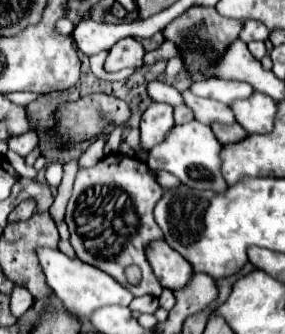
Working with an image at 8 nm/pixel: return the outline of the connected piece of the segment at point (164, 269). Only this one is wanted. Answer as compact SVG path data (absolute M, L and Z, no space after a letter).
M165 241L163 243L153 243L147 251L149 263L153 267L153 273L157 275L159 283L165 289L179 291L183 289L191 277L193 277L193 267L187 259L183 259L177 251L173 251Z

